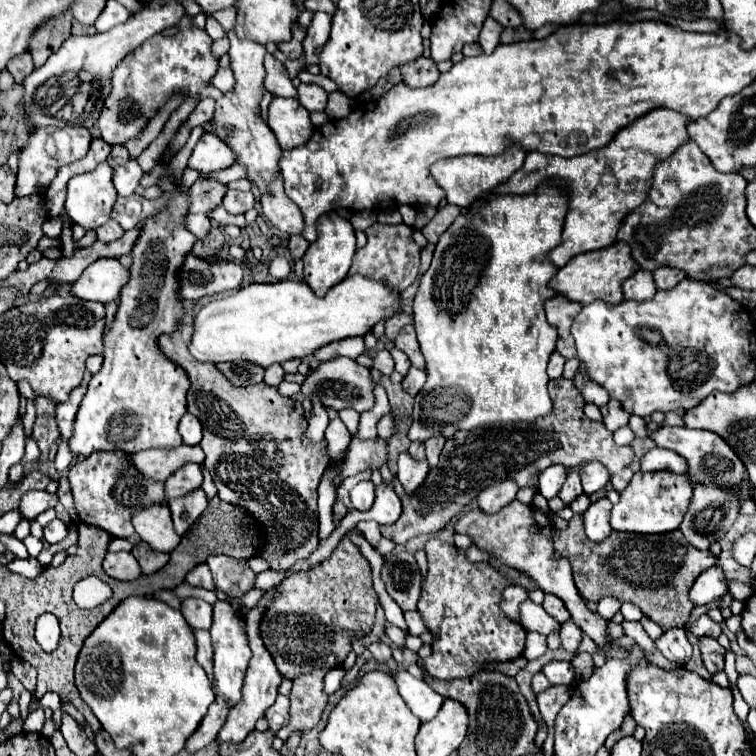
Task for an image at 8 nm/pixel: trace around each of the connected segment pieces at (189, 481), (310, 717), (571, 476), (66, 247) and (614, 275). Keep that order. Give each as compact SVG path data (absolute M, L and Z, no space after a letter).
M186 464L176 470L166 482L166 498L172 500L176 496L184 496L202 486L202 472L200 464Z
M314 670L310 674L302 674L294 678L292 694L290 694L290 722L282 726L276 736L286 740L294 730L306 732L318 724L322 710L328 702L328 696L322 692L322 678L326 670Z
M570 470L568 472L568 478L562 486L562 490L558 492L558 498L568 506L576 496L582 494L582 484L580 484L580 476L578 476L578 470Z
M64 224L60 238L62 238L62 254L64 256L72 255L76 248L72 237L72 224Z
M616 242L608 248L574 256L566 266L562 266L558 270L558 274L550 280L550 286L558 294L562 294L574 302L580 302L580 304L590 304L594 300L602 300L608 304L620 304L624 300L622 282L626 278L630 278L636 270L638 270L638 264L632 258L630 246L626 242Z

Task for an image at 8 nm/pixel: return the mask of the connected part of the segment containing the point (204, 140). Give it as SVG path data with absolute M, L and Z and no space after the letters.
M206 132L196 144L188 166L198 170L200 174L210 174L210 172L224 170L232 166L234 162L236 162L234 150L224 140L220 140L216 134Z

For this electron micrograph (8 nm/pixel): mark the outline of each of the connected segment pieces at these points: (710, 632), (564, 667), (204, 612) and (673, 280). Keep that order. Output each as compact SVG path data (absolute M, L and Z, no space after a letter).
M704 614L704 616L700 616L696 622L692 622L692 624L690 624L690 632L692 632L694 636L698 636L698 638L702 638L702 636L718 638L718 636L722 634L720 624L712 622L712 620L710 620L706 614Z
M548 662L542 672L554 686L570 686L574 680L574 670L570 662Z
M200 598L182 600L182 614L194 630L208 630L212 624L212 604Z
M662 266L658 270L654 270L654 280L656 280L656 286L666 290L666 288L674 288L680 280L686 278L686 272L678 270L678 268L670 268L670 266Z

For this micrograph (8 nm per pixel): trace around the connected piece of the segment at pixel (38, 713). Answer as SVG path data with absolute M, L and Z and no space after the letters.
M42 708L30 712L24 720L24 732L40 732L44 726L44 720L46 720L46 716L44 716Z

